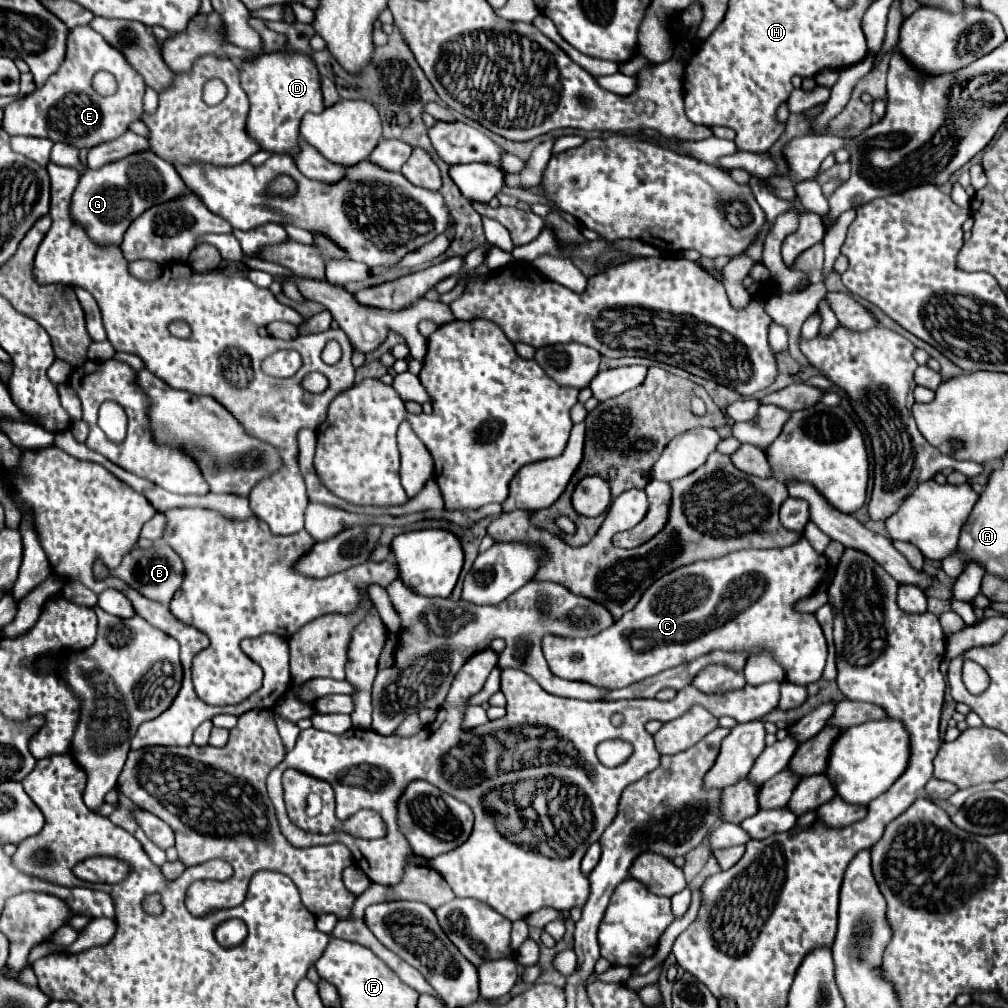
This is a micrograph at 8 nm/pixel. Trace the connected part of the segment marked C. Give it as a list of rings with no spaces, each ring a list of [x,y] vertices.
[[[805,537],[781,549],[745,549],[729,553],[721,559],[695,561],[657,579],[645,591],[637,607],[633,611],[627,611],[619,621],[613,623],[613,627],[607,627],[599,635],[585,639],[547,635],[543,639],[543,653],[551,673],[561,679],[589,681],[597,687],[621,689],[645,677],[657,675],[669,667],[689,663],[711,651],[743,651],[747,657],[755,657],[767,651],[773,661],[781,663],[785,669],[785,679],[789,683],[805,687],[813,681],[819,681],[825,667],[827,643],[815,613],[801,613],[795,609],[795,605],[797,601],[807,599],[817,591],[827,569],[827,557],[817,553]]]

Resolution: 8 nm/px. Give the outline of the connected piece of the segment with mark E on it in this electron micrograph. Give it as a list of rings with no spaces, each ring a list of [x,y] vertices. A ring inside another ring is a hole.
[[[89,25],[75,27],[67,39],[65,63],[41,89],[35,89],[31,95],[5,107],[3,129],[9,135],[31,135],[51,139],[53,143],[61,141],[75,149],[93,149],[97,143],[121,137],[129,129],[129,123],[141,121],[143,93],[143,79],[127,65],[125,57],[115,47]],[[97,71],[109,71],[115,75],[119,89],[113,97],[103,97],[93,89],[91,81]]]

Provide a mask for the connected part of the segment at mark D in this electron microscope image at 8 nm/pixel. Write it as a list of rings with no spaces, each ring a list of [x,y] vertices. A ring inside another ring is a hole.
[[[267,53],[253,59],[253,63],[241,63],[241,87],[249,97],[247,133],[259,143],[261,149],[271,155],[289,155],[297,159],[299,147],[299,123],[305,113],[321,113],[325,109],[319,73],[313,59],[305,53]]]

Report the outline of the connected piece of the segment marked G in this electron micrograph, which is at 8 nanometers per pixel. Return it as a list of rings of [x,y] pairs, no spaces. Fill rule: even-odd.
[[[151,151],[113,161],[101,169],[87,169],[71,199],[71,219],[85,229],[89,239],[97,245],[119,245],[127,227],[143,215],[149,207],[173,201],[187,193],[187,185],[171,163]]]

